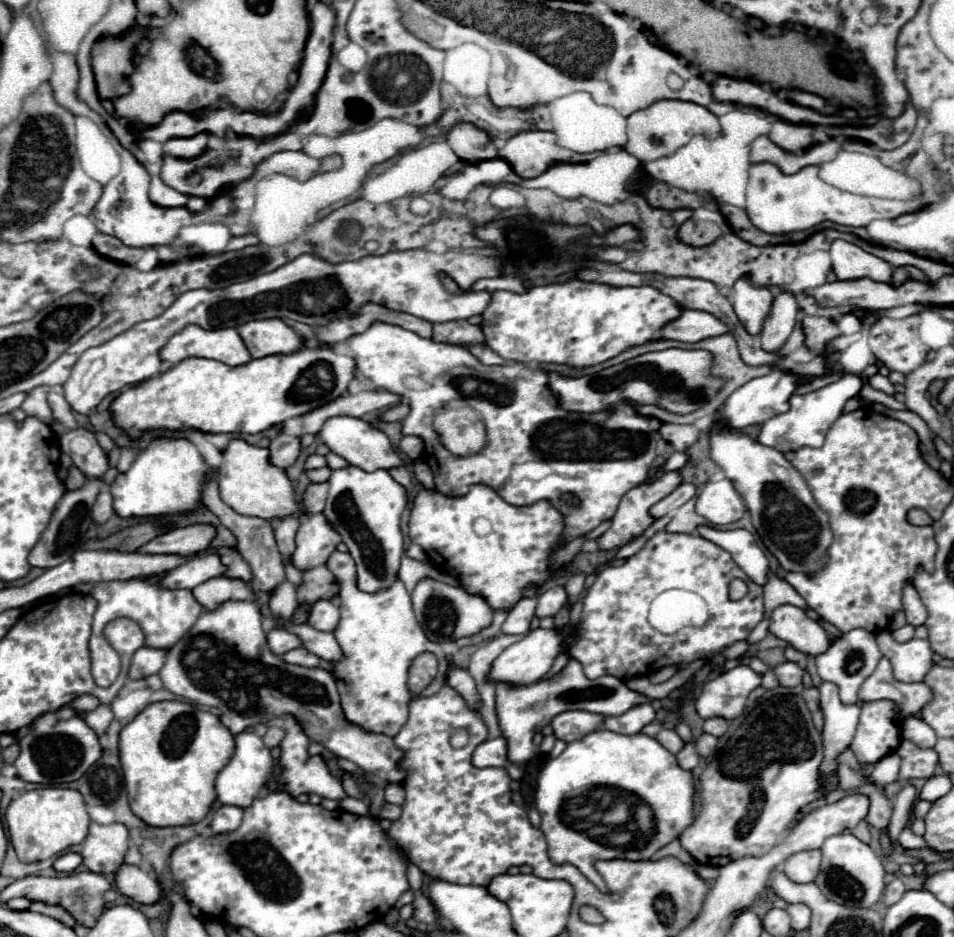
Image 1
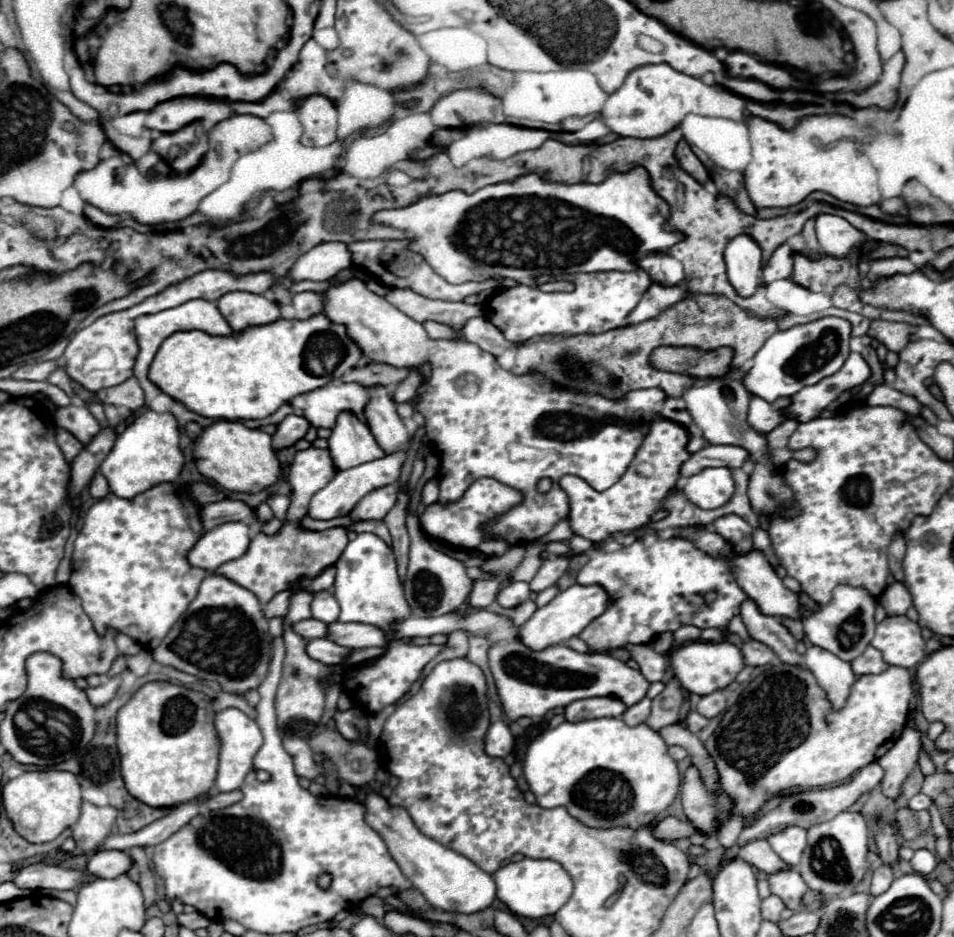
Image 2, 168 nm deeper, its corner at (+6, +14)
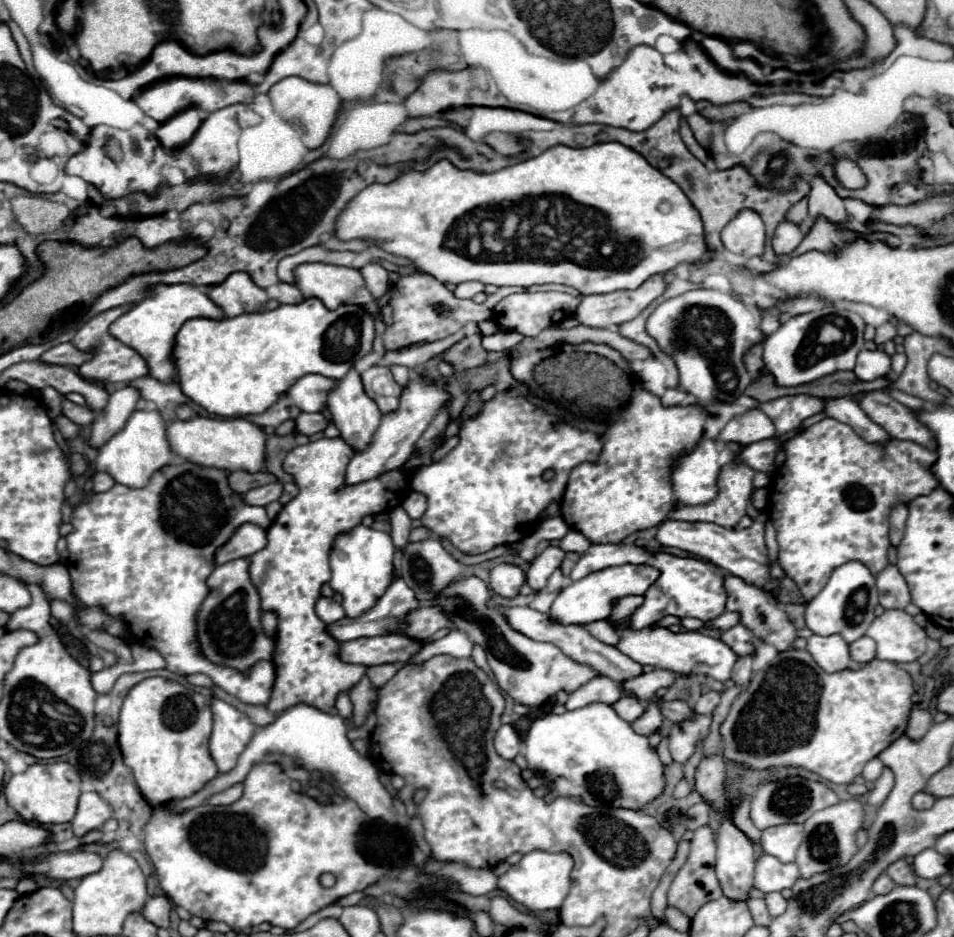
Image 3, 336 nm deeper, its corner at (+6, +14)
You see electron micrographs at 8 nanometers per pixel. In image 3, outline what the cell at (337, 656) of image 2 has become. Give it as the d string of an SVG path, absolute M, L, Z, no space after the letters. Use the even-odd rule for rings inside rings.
M381 635L339 643L337 657L345 663L361 663L367 667L383 663L403 665L419 649L421 649L419 641L411 641L401 635Z

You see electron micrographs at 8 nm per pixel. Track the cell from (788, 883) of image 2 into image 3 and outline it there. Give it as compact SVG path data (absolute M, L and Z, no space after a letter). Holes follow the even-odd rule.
M763 855L755 863L755 887L763 893L791 889L799 879L795 863L781 863L771 855Z

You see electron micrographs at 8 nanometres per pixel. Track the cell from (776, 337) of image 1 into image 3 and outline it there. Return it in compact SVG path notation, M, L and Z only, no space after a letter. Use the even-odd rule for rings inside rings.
M783 221L775 235L773 235L773 251L775 255L789 255L797 249L797 245L803 241L805 237L805 231L801 229L801 225L795 225L795 223L789 223L789 221Z

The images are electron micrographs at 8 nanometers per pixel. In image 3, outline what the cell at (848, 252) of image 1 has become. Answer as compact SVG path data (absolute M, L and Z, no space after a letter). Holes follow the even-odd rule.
M815 177L809 181L811 183L811 193L809 193L809 215L813 221L819 217L825 217L829 223L843 225L847 223L847 211L843 207L843 199L835 195L835 191L821 179Z

